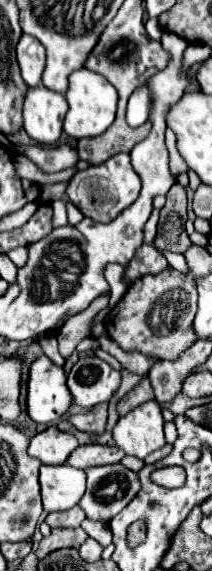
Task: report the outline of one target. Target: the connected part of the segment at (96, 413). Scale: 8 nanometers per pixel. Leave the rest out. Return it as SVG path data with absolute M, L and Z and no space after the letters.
M99 404L95 408L87 410L87 412L75 414L69 420L77 430L91 432L91 434L101 434L105 430L105 422L107 422L107 404Z

